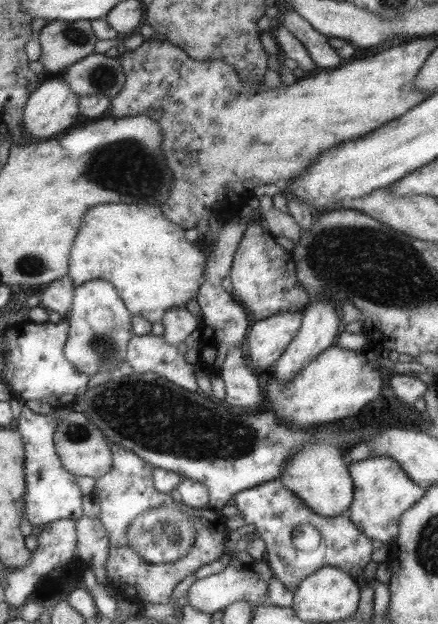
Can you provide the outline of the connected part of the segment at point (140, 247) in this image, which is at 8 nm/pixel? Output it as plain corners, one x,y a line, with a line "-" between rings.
98,204
82,215
79,231
70,249
68,273
73,287
88,280
105,280
120,295
131,316
141,316
148,322
161,322
168,308
184,306
197,296
200,278
205,270
204,254
184,237
184,229
171,223
158,205

